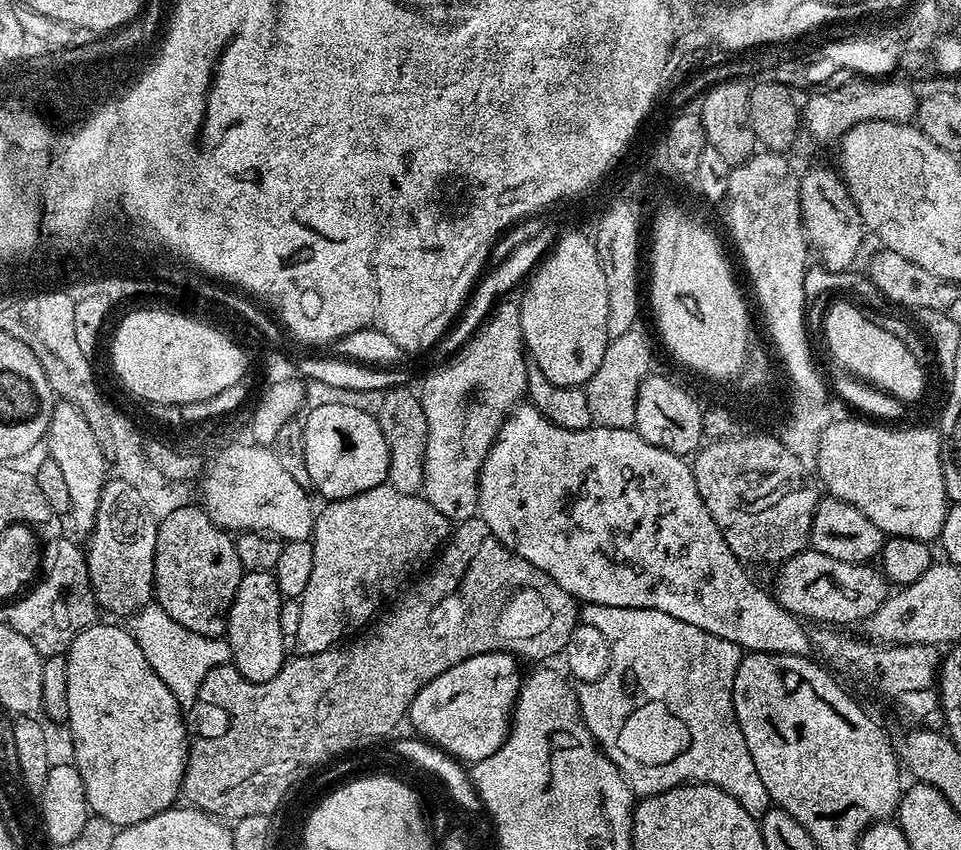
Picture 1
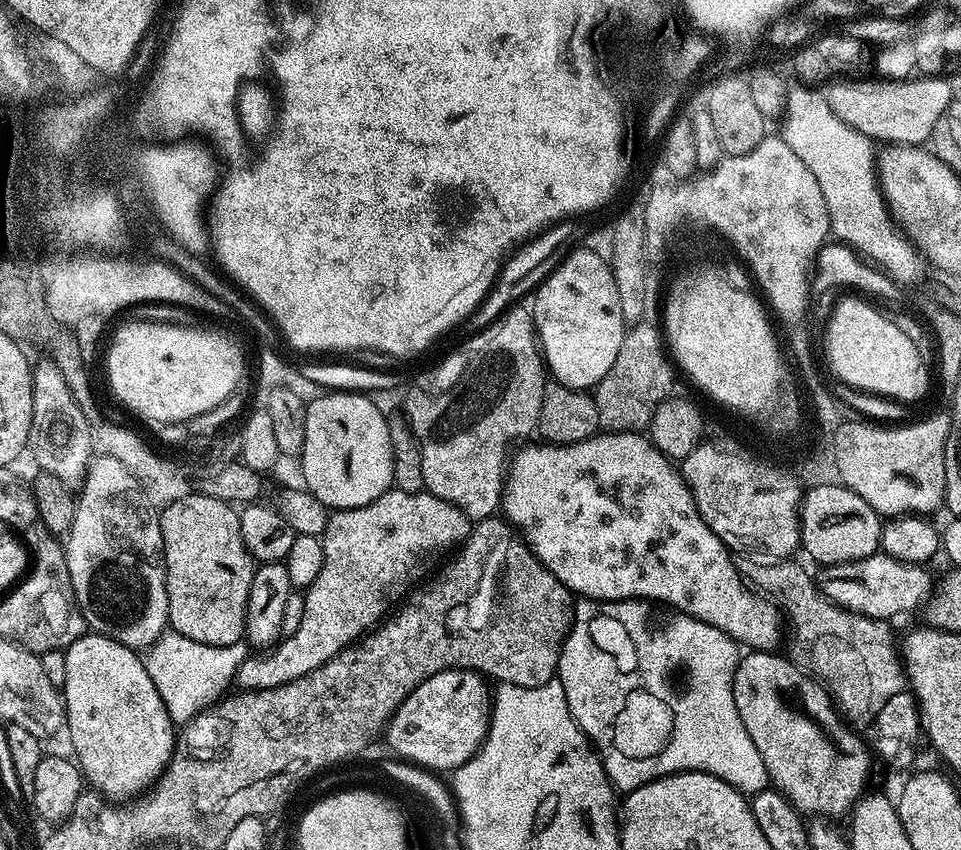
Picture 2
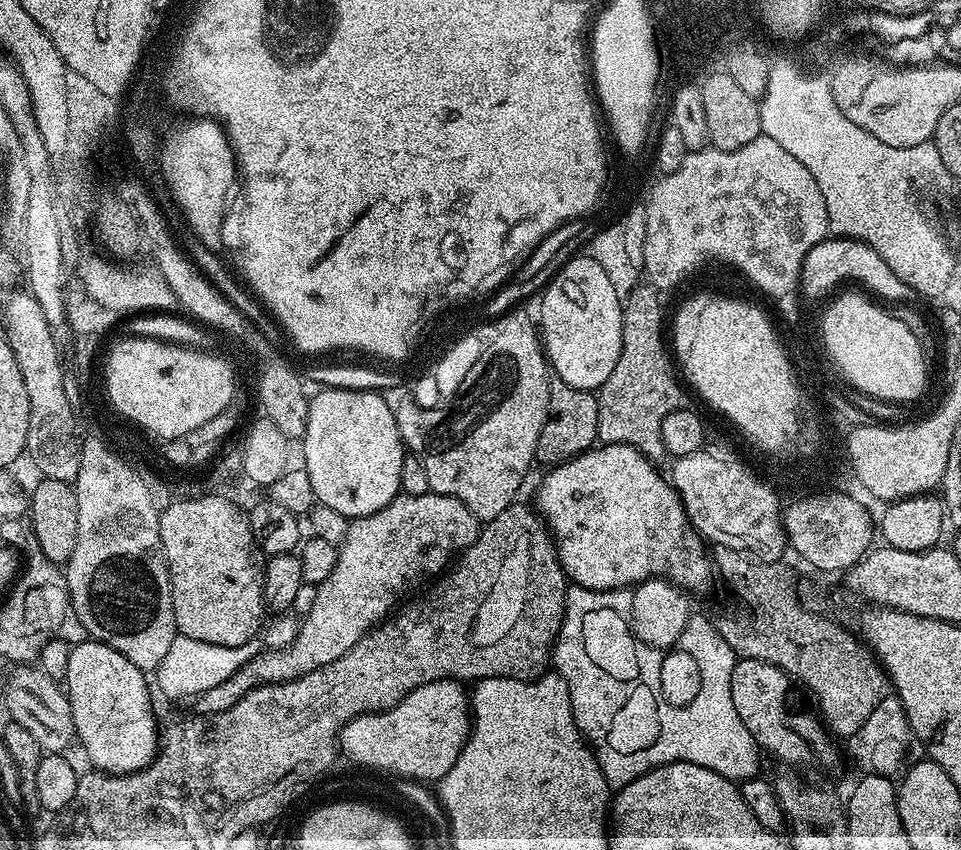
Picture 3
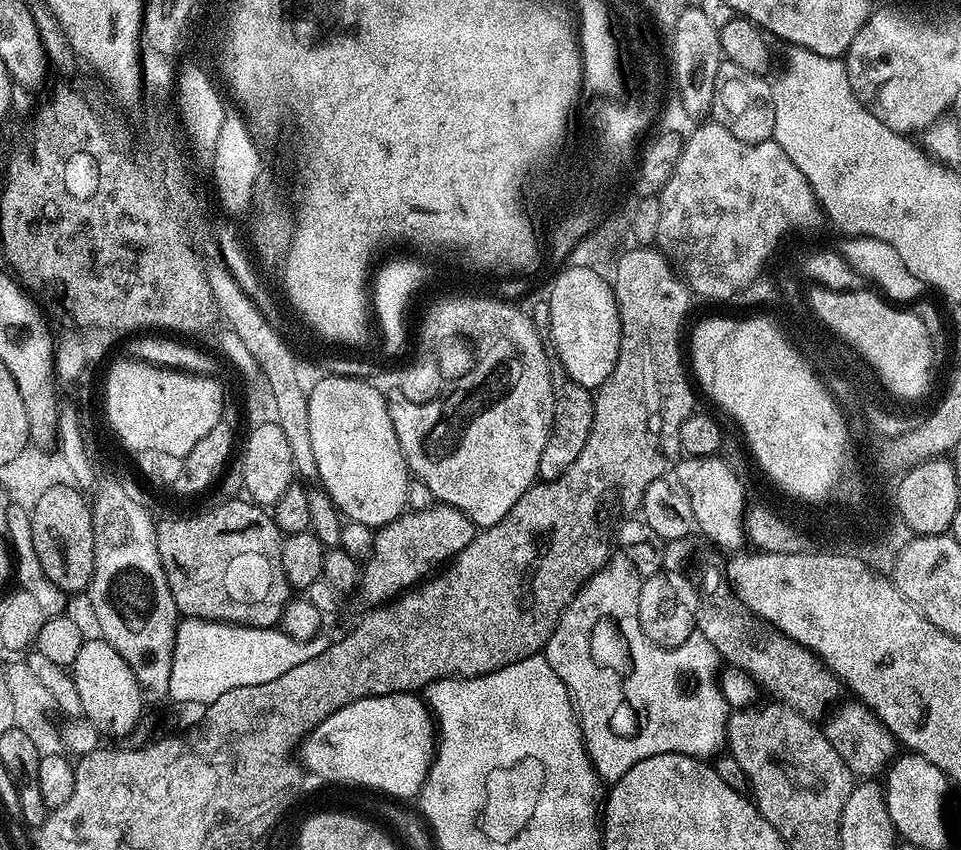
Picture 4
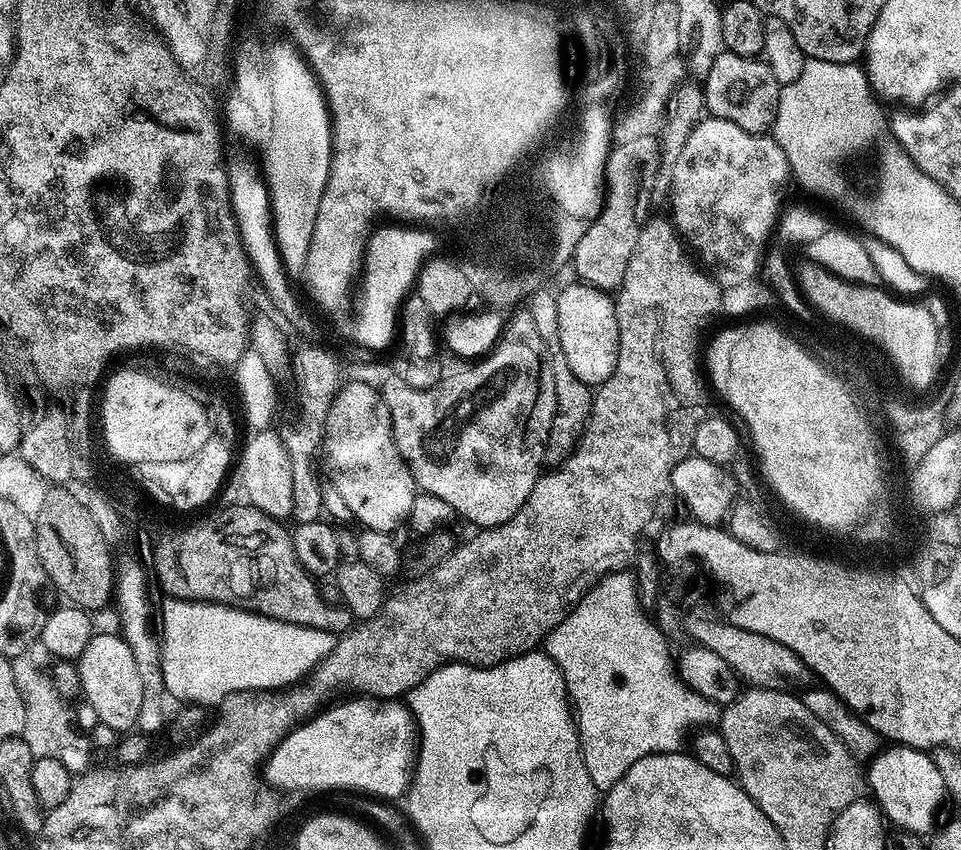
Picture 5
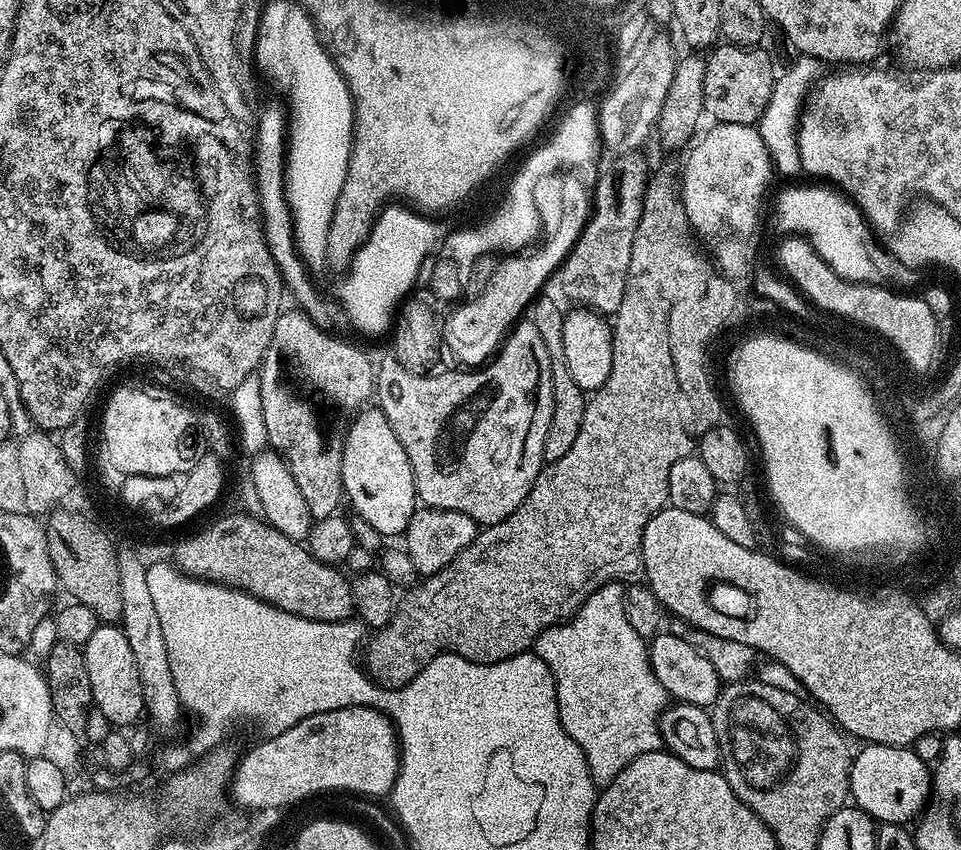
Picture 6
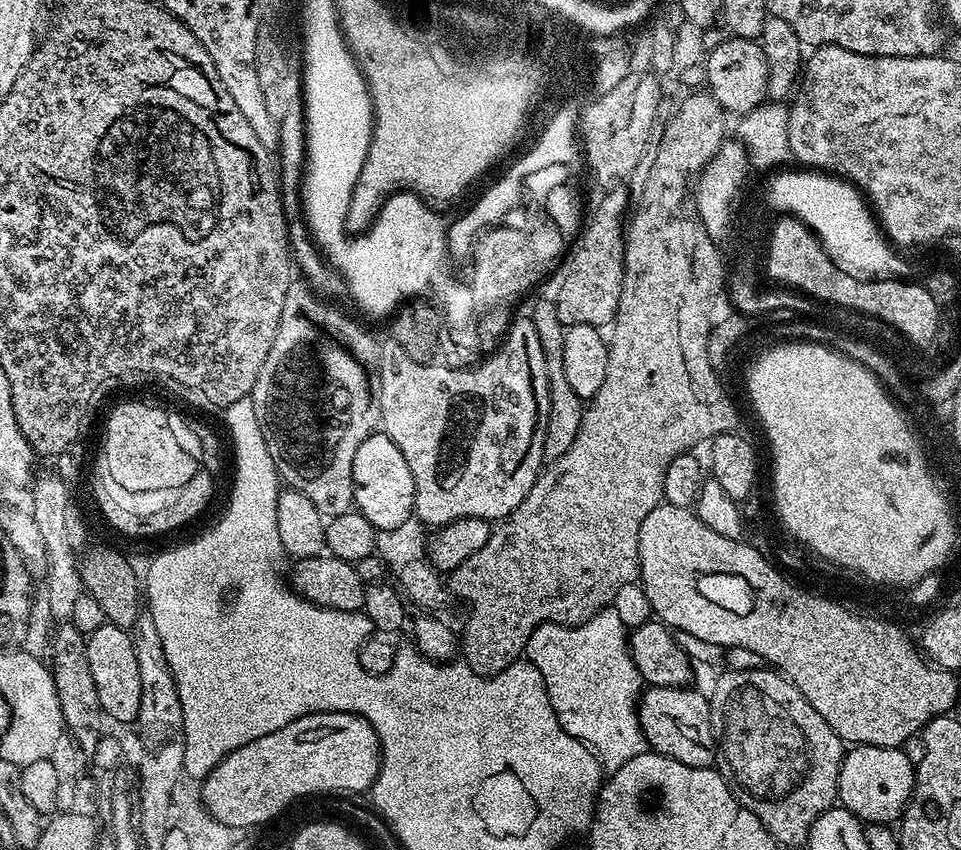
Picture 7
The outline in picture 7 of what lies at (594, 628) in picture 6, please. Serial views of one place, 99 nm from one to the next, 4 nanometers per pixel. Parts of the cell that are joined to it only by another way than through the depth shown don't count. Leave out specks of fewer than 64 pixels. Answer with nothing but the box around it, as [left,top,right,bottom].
[524,606,646,773]

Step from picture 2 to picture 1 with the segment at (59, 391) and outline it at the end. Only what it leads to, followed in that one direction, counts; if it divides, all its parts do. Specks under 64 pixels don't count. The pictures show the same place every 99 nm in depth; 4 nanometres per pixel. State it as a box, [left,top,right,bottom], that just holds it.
[46,402,106,533]

